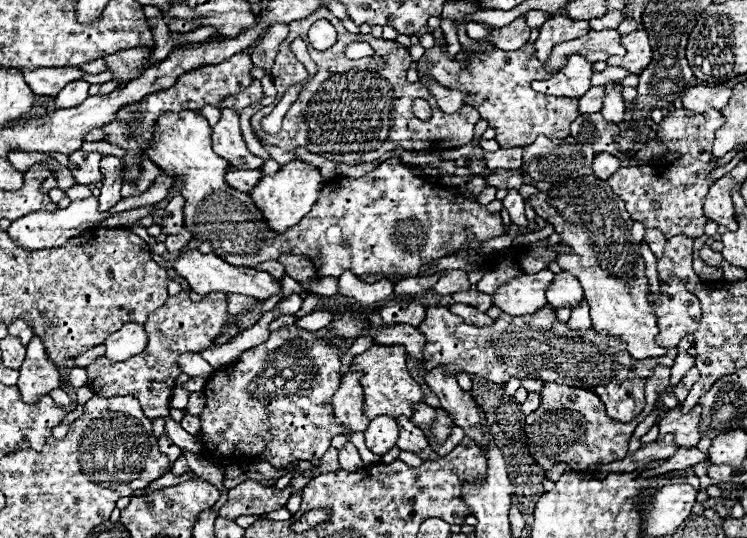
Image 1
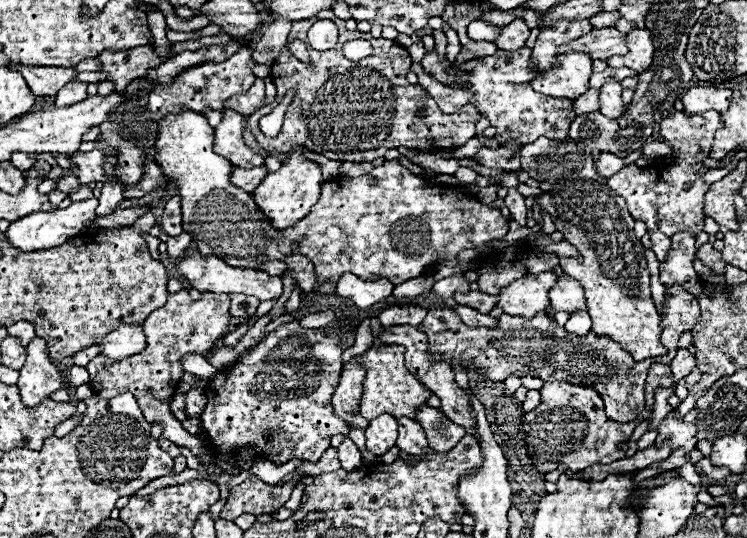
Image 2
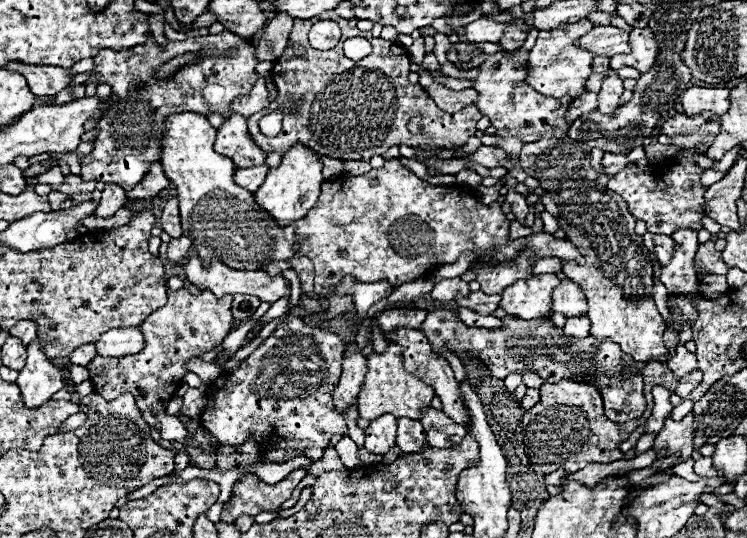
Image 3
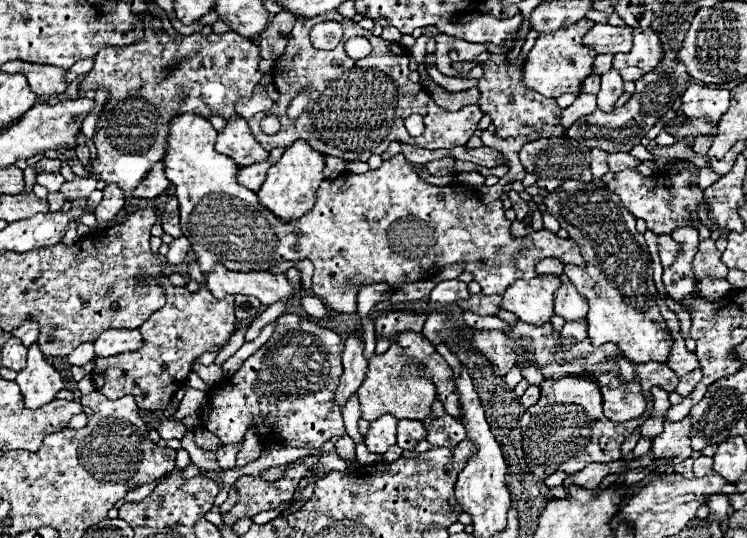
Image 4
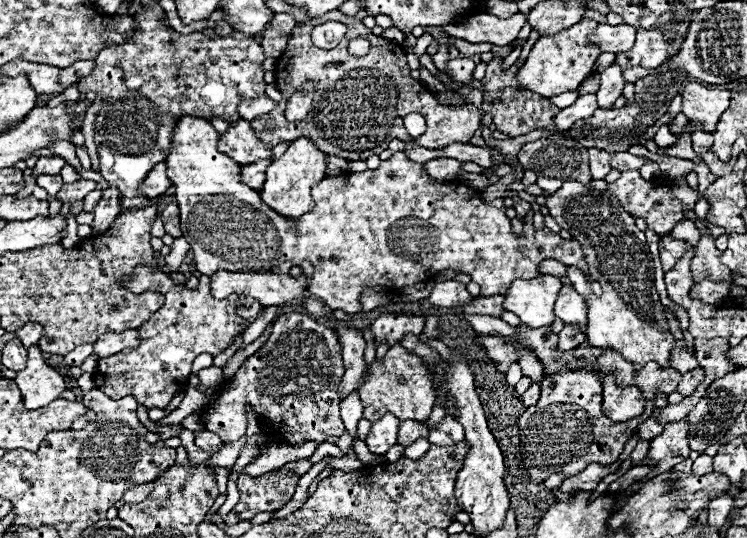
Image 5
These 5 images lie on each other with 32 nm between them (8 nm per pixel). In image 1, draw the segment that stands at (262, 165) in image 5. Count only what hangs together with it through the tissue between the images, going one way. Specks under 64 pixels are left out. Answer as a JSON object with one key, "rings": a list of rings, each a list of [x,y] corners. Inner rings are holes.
{"rings":[[[232,168],[228,172],[228,184],[232,184],[232,188],[238,188],[240,192],[252,192],[252,188],[262,180],[262,176],[264,176],[262,168],[254,168],[254,170]]]}

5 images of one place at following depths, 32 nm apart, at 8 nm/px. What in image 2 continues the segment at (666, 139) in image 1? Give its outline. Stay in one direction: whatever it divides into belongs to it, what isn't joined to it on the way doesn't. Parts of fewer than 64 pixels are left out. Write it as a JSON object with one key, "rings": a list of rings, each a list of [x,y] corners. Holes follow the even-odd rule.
{"rings":[[[674,112],[672,116],[660,122],[660,136],[668,140],[674,148],[674,154],[650,162],[640,168],[636,164],[624,166],[618,174],[608,178],[608,186],[626,200],[626,206],[634,220],[648,222],[650,232],[664,232],[672,236],[672,232],[688,230],[692,234],[700,234],[704,228],[704,192],[708,192],[708,184],[704,184],[702,176],[708,168],[700,164],[702,158],[708,158],[712,148],[712,140],[716,130],[722,126],[722,118],[718,112],[706,112],[704,116],[688,116],[686,112]]]}

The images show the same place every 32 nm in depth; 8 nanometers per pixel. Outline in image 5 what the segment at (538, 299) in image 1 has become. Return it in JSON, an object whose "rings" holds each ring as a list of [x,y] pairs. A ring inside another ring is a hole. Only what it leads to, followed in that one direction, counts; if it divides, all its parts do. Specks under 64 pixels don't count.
{"rings":[[[540,274],[532,280],[514,280],[504,308],[514,312],[524,326],[544,328],[554,322],[554,302],[562,290],[562,282],[554,276]]]}

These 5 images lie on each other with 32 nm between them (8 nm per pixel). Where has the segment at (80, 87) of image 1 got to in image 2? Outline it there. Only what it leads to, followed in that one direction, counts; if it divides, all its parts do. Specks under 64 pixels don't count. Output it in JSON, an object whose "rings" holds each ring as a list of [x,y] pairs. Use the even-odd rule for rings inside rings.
{"rings":[[[70,82],[66,84],[58,94],[56,94],[56,106],[62,108],[64,104],[74,104],[76,100],[84,100],[86,96],[86,86],[84,82]]]}

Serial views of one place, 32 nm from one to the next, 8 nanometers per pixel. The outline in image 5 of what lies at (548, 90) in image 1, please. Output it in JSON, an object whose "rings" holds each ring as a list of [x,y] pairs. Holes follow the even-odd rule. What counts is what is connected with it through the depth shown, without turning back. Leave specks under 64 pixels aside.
{"rings":[[[580,20],[572,28],[562,30],[558,34],[540,36],[524,65],[519,69],[517,80],[520,85],[544,98],[552,98],[552,96],[558,96],[570,90],[578,90],[578,86],[588,76],[592,76],[594,62],[602,54],[602,50],[596,44],[588,42],[588,36],[596,30],[596,26],[598,24],[594,20]],[[562,48],[564,48],[564,56],[562,56]]]}

